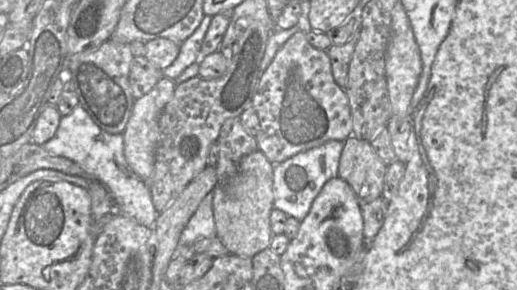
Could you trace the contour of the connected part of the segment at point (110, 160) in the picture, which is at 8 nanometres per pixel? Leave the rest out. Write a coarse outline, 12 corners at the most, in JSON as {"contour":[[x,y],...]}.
{"contour":[[80,103],[42,147],[108,189],[118,213],[154,228],[149,186],[123,135]]}

